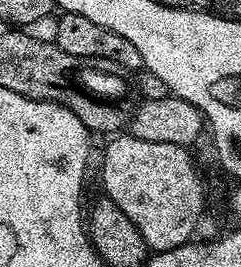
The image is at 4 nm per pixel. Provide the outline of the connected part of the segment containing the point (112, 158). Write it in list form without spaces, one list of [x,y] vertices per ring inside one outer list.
[[[120,133],[109,138],[104,147],[103,194],[134,221],[134,229],[142,233],[142,241],[153,251],[169,251],[189,242],[200,223],[204,211],[204,183],[200,171],[192,160],[192,151],[178,145],[162,145],[162,141],[142,141],[131,133]]]

